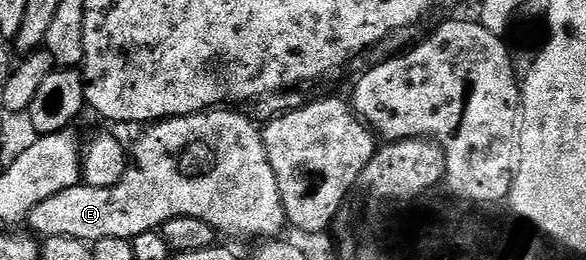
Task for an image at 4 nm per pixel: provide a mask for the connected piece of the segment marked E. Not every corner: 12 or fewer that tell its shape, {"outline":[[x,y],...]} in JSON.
{"outline":[[160,120],[121,182],[61,190],[30,231],[132,241],[192,216],[254,242],[288,222],[260,125]]}

